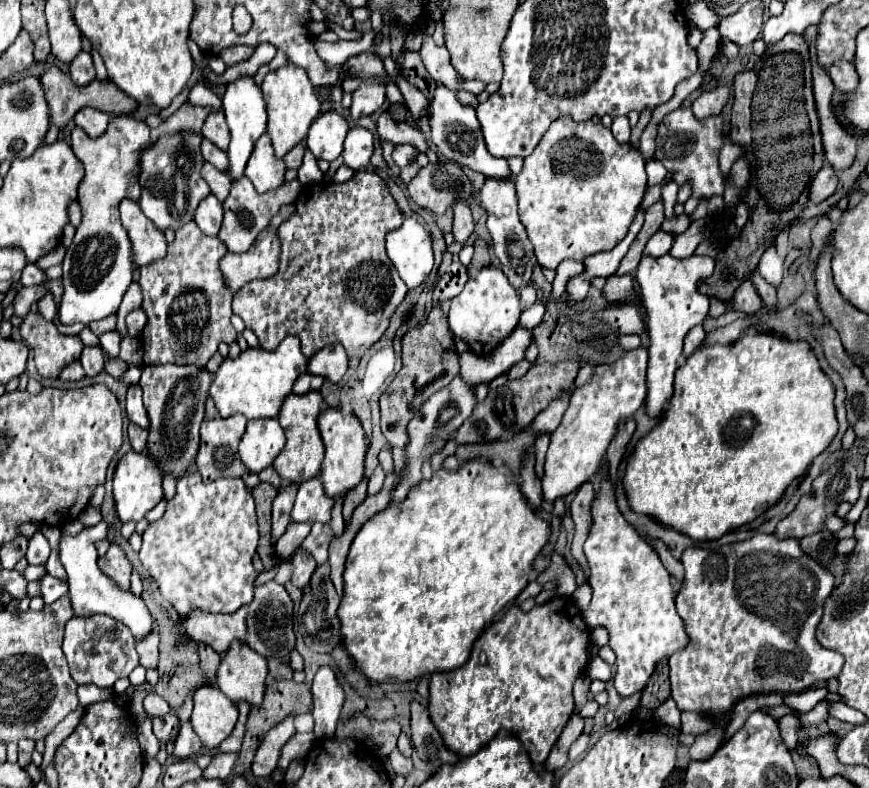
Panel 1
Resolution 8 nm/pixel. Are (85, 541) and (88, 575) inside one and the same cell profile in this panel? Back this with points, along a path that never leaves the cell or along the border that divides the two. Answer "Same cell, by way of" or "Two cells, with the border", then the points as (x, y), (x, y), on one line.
Same cell, by way of (87, 571)

